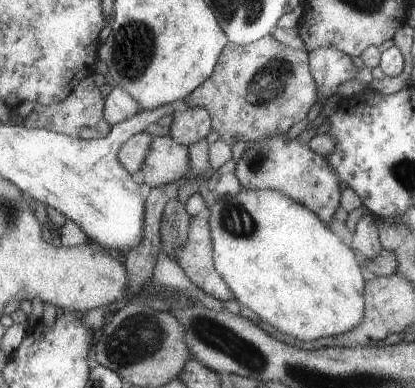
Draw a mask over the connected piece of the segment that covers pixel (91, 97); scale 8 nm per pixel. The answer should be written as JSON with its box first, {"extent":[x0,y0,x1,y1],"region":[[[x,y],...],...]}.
{"extent":[24,74,113,140],"region":[[[91,74],[87,80],[83,80],[81,84],[77,84],[73,92],[70,92],[65,100],[52,105],[35,103],[31,114],[24,120],[24,125],[28,129],[45,129],[85,140],[101,138],[109,134],[111,128],[113,128],[104,119],[104,102],[105,97],[102,97],[99,87],[93,82]]]}

